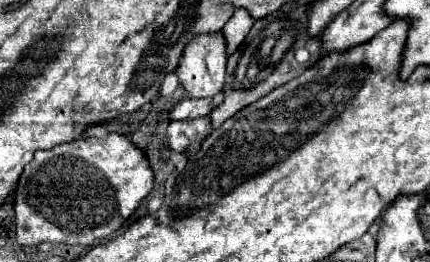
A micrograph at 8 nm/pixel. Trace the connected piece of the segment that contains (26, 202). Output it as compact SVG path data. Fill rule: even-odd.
M108 133L104 139L78 139L46 151L38 151L34 159L24 167L16 189L16 241L20 245L36 245L44 241L92 245L98 239L110 239L150 193L152 179L154 175L146 155L128 137L118 133ZM76 211L82 215L94 213L94 219L88 223L80 221Z

